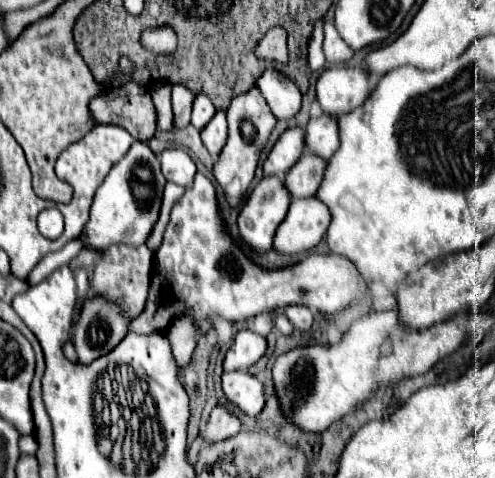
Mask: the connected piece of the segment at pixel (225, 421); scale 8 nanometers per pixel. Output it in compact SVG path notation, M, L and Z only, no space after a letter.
M215 406L211 412L211 418L207 422L207 428L201 430L201 436L207 440L223 440L223 438L231 438L235 434L241 432L241 420L229 412L223 406Z

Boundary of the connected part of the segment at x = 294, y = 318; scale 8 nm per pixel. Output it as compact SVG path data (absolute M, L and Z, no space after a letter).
M287 306L283 312L289 318L289 322L293 324L293 328L297 328L301 332L307 332L313 324L313 314L307 306Z

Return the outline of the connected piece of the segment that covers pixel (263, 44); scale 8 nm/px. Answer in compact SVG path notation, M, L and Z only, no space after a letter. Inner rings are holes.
M281 26L271 28L257 44L255 56L259 60L275 60L281 64L287 64L287 34L281 30Z

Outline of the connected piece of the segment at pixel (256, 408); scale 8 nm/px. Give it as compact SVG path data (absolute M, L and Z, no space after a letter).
M225 372L223 392L249 416L257 416L265 406L263 382L249 372Z

